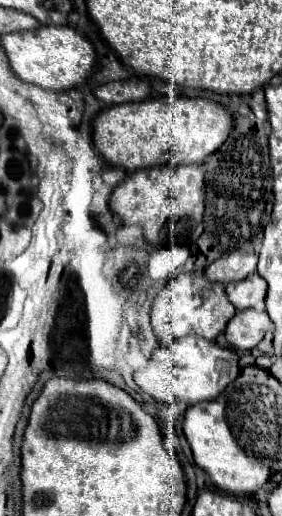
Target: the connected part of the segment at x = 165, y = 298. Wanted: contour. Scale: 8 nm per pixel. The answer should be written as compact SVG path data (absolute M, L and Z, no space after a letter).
M181 273L155 297L151 307L151 327L161 345L167 345L167 339L181 339L187 335L199 335L211 341L227 327L227 321L233 315L235 307L227 299L221 283L211 283L203 275Z

